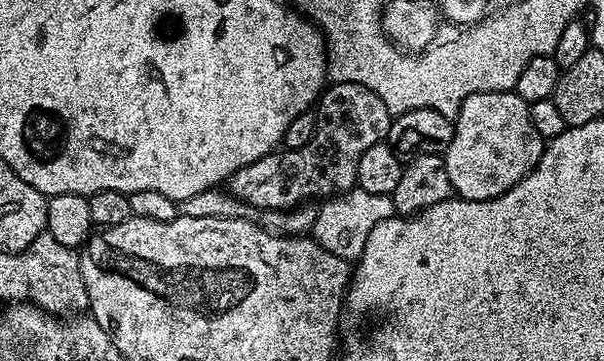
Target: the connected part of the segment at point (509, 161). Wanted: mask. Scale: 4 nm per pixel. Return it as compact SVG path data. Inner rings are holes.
M509 90L468 96L453 119L454 139L448 144L446 167L450 189L464 200L492 200L512 188L542 159L544 139L532 124L530 103Z

